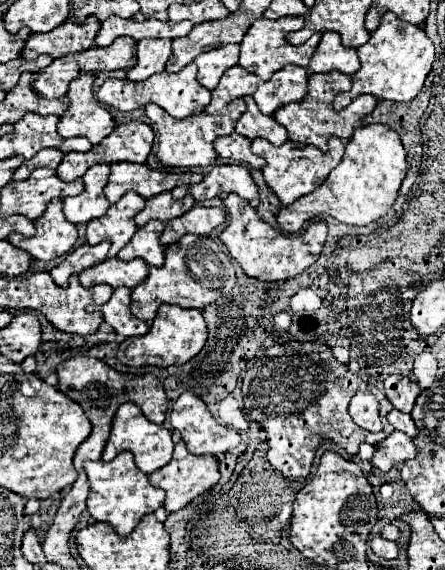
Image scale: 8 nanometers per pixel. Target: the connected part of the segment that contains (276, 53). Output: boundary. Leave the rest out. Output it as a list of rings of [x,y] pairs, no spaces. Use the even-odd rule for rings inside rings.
[[[295,16],[293,20],[291,18],[255,20],[241,42],[239,66],[243,66],[251,74],[257,74],[263,80],[269,80],[275,70],[287,66],[283,64],[283,60],[291,62],[291,58],[287,58],[289,50],[283,50],[283,46],[287,44],[285,34],[299,30],[301,26],[303,16]]]

